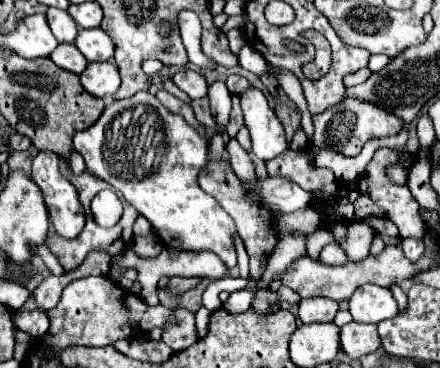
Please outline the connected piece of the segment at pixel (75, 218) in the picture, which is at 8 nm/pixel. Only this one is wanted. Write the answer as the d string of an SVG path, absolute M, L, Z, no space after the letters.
M38 153L32 163L32 179L44 193L54 231L66 239L78 237L84 229L84 209L78 205L76 187L60 173L58 155Z

